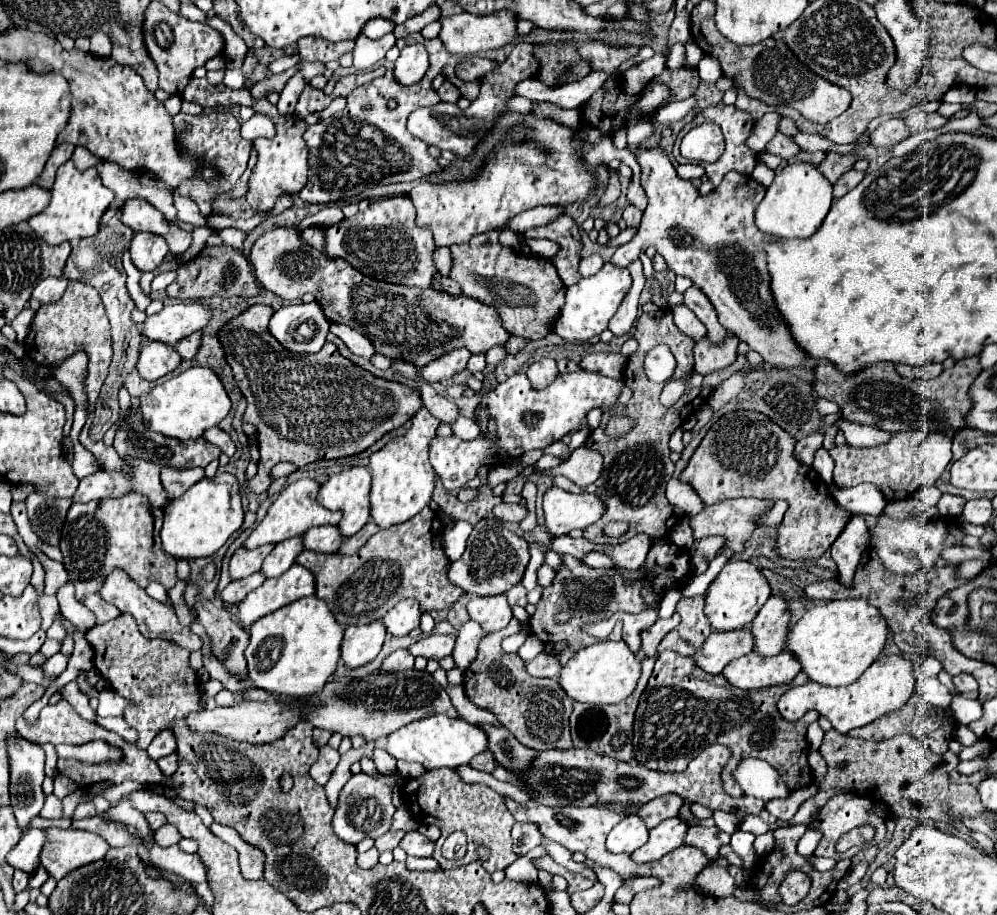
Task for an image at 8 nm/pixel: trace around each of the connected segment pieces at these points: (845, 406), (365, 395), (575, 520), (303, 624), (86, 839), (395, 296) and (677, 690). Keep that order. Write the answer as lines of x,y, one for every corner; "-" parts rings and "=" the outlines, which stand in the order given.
968,357
958,361
952,369
944,369
932,381
910,381
896,373
892,363
878,363
878,367
868,367
850,379
838,375
838,369
824,359
814,363
814,389
818,397
834,401
842,407
842,417
860,425
874,425
888,433
922,429
926,433
958,433
966,427
964,417
972,409
970,385
980,375
980,357
=
252,305
232,321
228,321
218,331
218,341
224,349
226,363
232,369
232,375
246,397
246,413
244,421
256,427
256,439
260,449
258,473
248,481
248,489
252,493
264,493
272,483
270,471
276,463
296,459
296,465
308,465
318,459
340,459
366,451
386,433
402,427
422,405
422,399
416,389
396,381
384,381
368,371
352,365
346,357
342,357
334,343
326,341
324,347
314,355
294,355
284,351
284,347
268,333
268,321
272,317
272,309
268,305
=
550,487
544,493
544,529
552,537
560,537
570,533
572,529
584,529
596,523
602,517
602,511
604,511
604,503
592,493
576,495
576,493
566,493
564,489
558,489
558,487
=
312,595
294,601
266,615
266,619
258,619
258,623
250,627
250,643
244,651
248,661
248,679
254,687
274,695
306,697
320,693
340,661
342,635
344,627
336,623
322,599
=
44,829
46,843
40,853
40,865
60,881
66,873
72,869
78,869
86,863
102,859
110,845
90,831
78,831
78,829
=
278,227
258,237
250,251
250,263
256,281
264,289
288,301
312,293
328,321
344,323
360,331
372,341
380,355
390,359
402,355
402,359
418,363
418,369
456,347
466,347
476,355
486,353
496,345
504,347
510,339
510,333
502,327
502,319
494,307
466,299
464,295
450,297
448,293
438,293
434,289
420,291
418,287
378,283
376,279
364,277
360,271
354,271
354,267
342,263
342,259
326,259
322,251
306,247
296,229
=
674,651
658,655
634,721
634,757
638,763
656,771
684,771
702,747
720,743
732,751
730,765
722,773
726,791
732,791
732,771
744,757
768,761
790,789
812,785
806,759
806,727
818,719
818,713
808,711
798,723
786,723
786,719
778,715
776,701
790,685
766,687
762,691
738,691
728,687
728,683
714,685
690,671
700,671
694,667
692,659

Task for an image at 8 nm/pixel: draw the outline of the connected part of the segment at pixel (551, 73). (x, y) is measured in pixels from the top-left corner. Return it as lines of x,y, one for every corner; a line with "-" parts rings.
540,43
534,45
534,55
540,59
538,79
548,87
560,87
570,81
578,81
592,71
590,63
576,53
576,47
572,43

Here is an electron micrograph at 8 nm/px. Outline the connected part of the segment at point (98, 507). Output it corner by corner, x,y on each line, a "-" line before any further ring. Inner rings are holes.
130,493
120,499
74,503
62,529
60,549
64,555
68,579
76,587
76,599
84,599
88,593
98,593
106,575
114,567
124,569
140,587
146,587
150,581
158,581
166,589
172,589
178,581
176,559
166,559
166,555
162,555
160,543
156,541
152,505
148,497
140,493
-
102,525
106,529
104,543

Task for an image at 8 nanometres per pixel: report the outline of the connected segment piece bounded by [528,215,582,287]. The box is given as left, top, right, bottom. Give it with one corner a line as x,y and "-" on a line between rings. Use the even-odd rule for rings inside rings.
558,215
552,223
530,229
528,237
550,239
560,245
560,251
552,257
552,261
566,287
570,287
582,279
578,273
582,243
580,243
580,233
578,233
574,219
570,219
568,215

